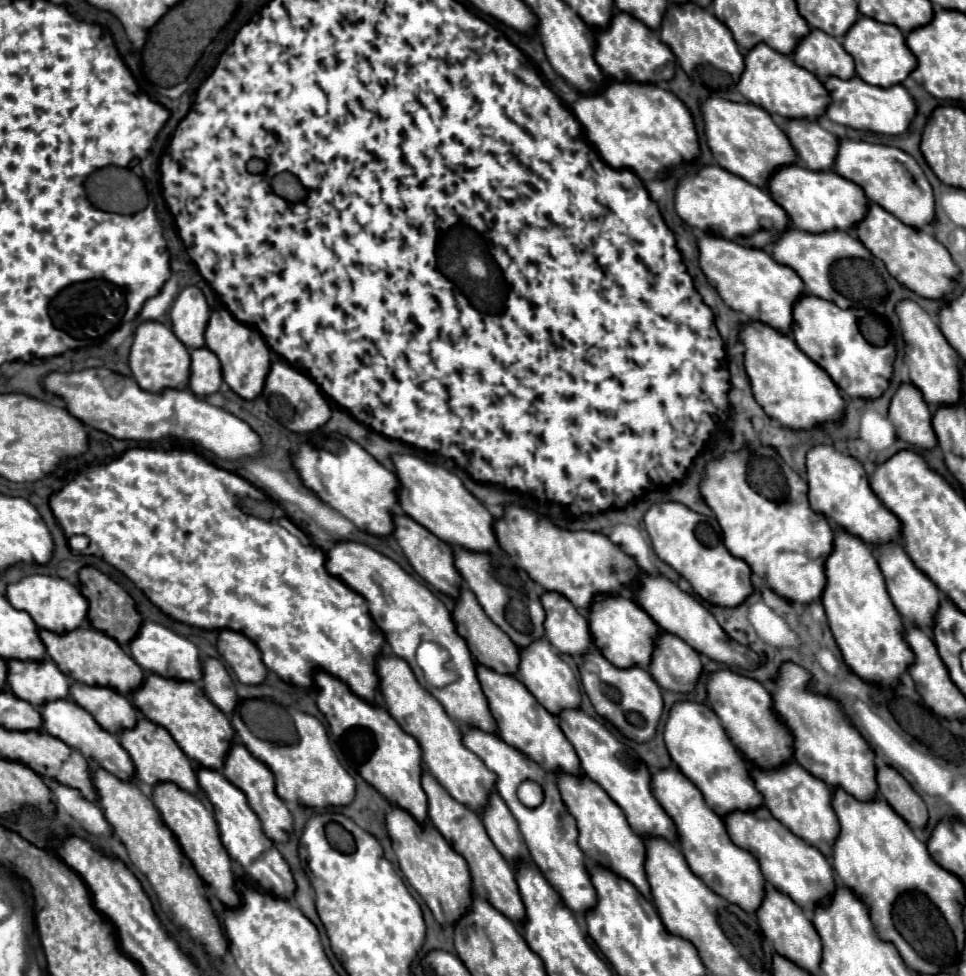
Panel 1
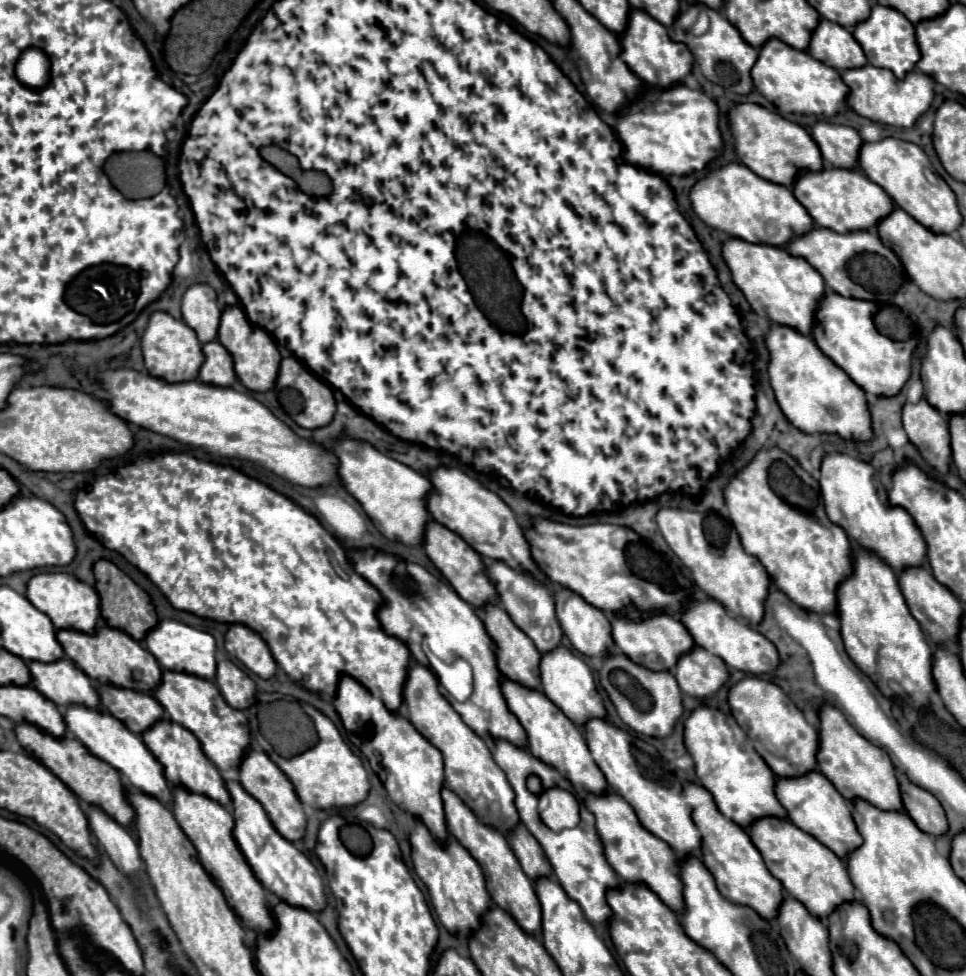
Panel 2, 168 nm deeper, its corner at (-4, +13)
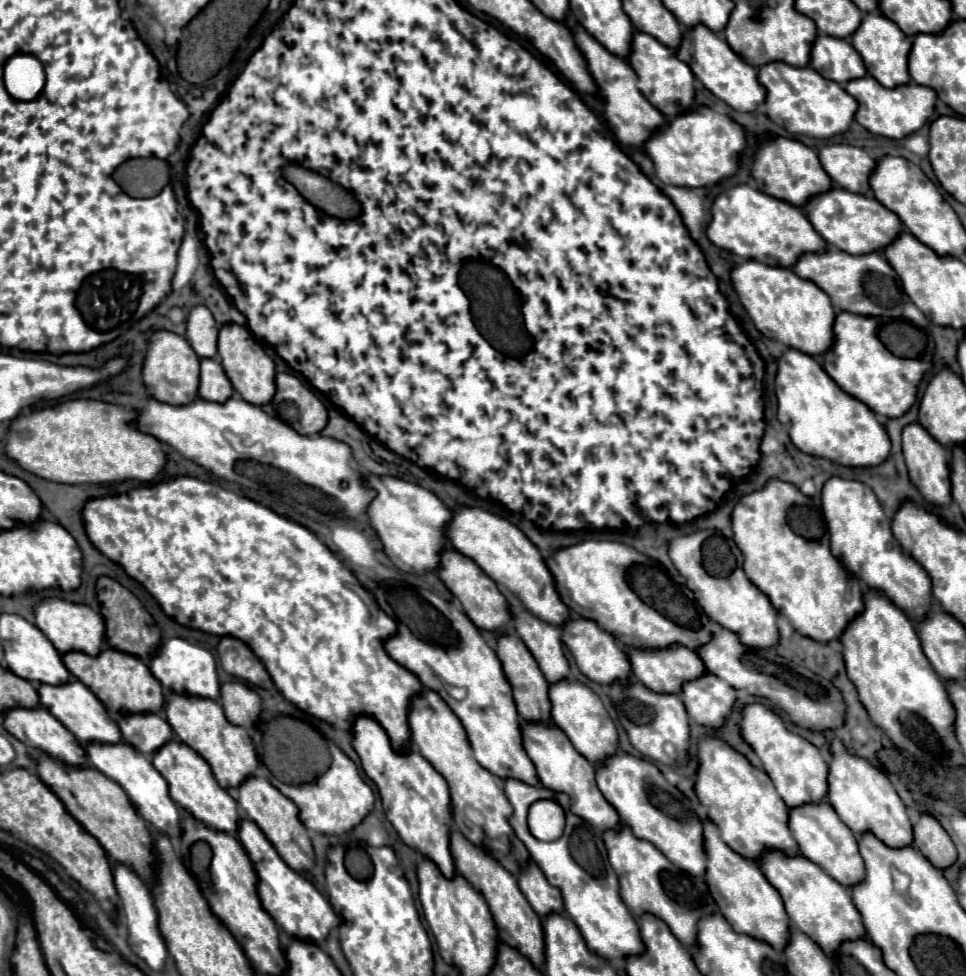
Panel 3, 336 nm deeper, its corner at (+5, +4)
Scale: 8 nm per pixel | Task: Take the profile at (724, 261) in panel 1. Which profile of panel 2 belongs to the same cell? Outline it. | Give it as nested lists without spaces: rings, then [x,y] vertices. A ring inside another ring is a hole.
[[[728,238],[722,242],[722,258],[732,272],[734,284],[742,290],[758,316],[766,316],[774,324],[790,326],[806,336],[810,334],[814,326],[814,310],[826,288],[822,276],[804,258],[786,254],[780,246],[750,244],[742,238]]]

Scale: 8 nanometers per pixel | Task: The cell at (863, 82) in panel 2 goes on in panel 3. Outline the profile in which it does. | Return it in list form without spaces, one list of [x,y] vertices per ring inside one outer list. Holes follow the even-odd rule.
[[[871,75],[849,81],[845,85],[845,91],[859,101],[855,121],[861,123],[871,133],[889,137],[889,139],[903,139],[911,133],[919,131],[927,123],[927,119],[933,115],[935,101],[937,101],[937,93],[931,87],[907,83],[901,87],[895,87],[895,89],[887,89],[887,87],[881,87],[881,83],[877,83]]]

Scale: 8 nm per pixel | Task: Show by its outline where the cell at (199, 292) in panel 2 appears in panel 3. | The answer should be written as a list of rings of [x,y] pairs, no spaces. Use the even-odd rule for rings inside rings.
[[[203,305],[193,307],[187,319],[187,339],[199,357],[217,357],[217,335],[219,325],[215,323],[211,311]]]

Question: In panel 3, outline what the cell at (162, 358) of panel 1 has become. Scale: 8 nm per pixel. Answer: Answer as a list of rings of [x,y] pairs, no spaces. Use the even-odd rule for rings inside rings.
[[[155,331],[143,363],[143,381],[153,399],[169,405],[187,405],[197,399],[199,389],[199,357],[189,341],[169,331]]]

